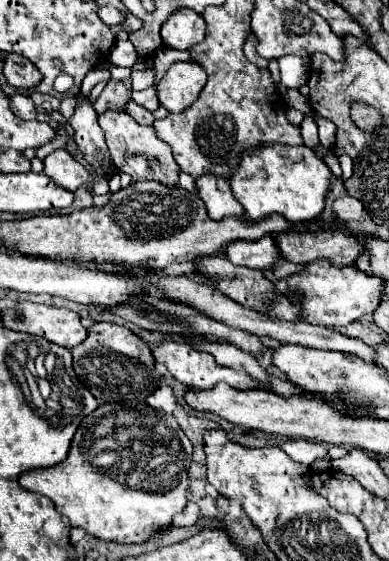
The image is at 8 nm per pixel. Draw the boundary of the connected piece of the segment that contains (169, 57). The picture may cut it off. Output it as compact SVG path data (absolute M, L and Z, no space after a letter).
M164 47L164 49L158 49L154 53L154 67L158 69L156 71L156 83L160 81L162 73L168 69L168 65L172 65L174 61L186 61L190 59L190 53L188 51L176 51L176 49L170 49L170 47Z

